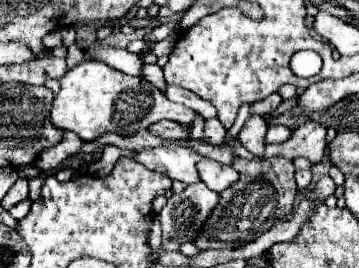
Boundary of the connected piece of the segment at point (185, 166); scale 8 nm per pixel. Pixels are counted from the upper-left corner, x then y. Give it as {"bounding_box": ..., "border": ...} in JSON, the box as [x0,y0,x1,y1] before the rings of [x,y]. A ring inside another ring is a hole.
{"bounding_box":[135,145,203,185],"border":[[[169,145],[169,147],[155,147],[155,149],[141,149],[135,157],[145,167],[159,171],[171,179],[183,181],[187,185],[199,181],[197,163],[203,159],[199,153],[187,147]]]}

